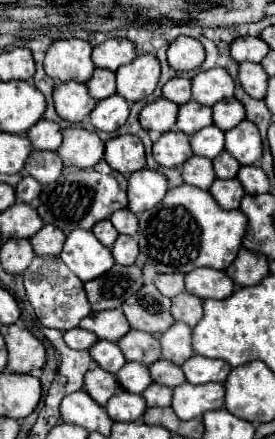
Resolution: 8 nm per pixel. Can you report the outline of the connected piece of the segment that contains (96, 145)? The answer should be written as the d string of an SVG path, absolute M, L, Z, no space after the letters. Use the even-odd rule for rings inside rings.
M68 128L64 130L64 142L58 150L66 166L76 168L92 168L104 156L104 142L96 132L84 128Z

